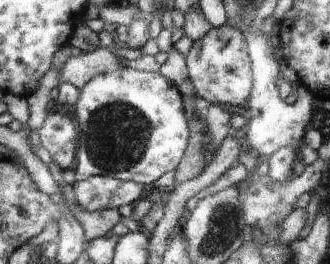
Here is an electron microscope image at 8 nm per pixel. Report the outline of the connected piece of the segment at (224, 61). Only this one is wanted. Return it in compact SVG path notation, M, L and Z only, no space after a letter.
M230 24L212 27L200 41L193 43L185 61L189 79L200 98L214 105L230 104L233 107L241 107L249 99L253 85L251 60L245 36L236 27Z

